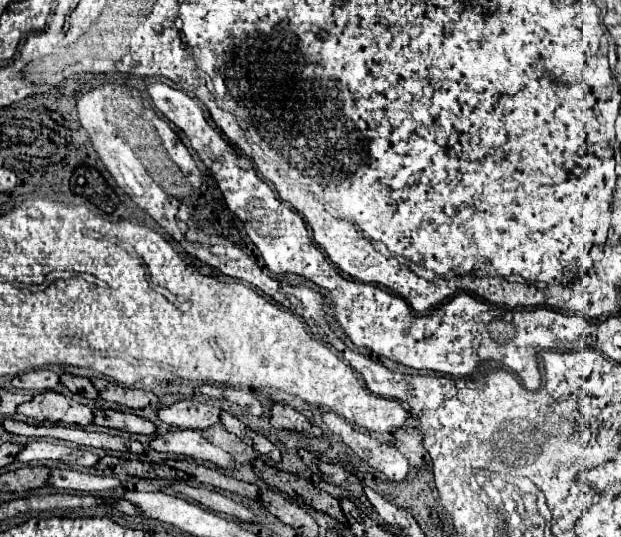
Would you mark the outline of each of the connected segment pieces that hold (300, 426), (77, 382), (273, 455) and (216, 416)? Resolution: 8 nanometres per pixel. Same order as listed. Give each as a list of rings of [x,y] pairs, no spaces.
[[[272,405],[270,411],[270,423],[276,429],[290,429],[290,431],[300,431],[300,433],[312,433],[312,425],[308,423],[308,419],[298,413],[296,409],[292,409],[290,405]]]
[[[62,373],[62,375],[60,375],[60,383],[62,383],[66,389],[70,389],[72,393],[80,395],[80,397],[98,399],[98,391],[92,387],[90,379],[86,379],[86,377],[76,377],[76,375]]]
[[[248,431],[248,435],[250,435],[250,439],[252,439],[254,449],[256,449],[260,455],[270,457],[272,461],[280,461],[280,453],[278,453],[278,449],[276,449],[266,437],[262,437],[260,433],[254,433],[254,431]]]
[[[178,401],[174,405],[160,407],[156,413],[160,421],[182,429],[206,429],[220,421],[220,407],[204,403],[192,405],[190,401]]]

